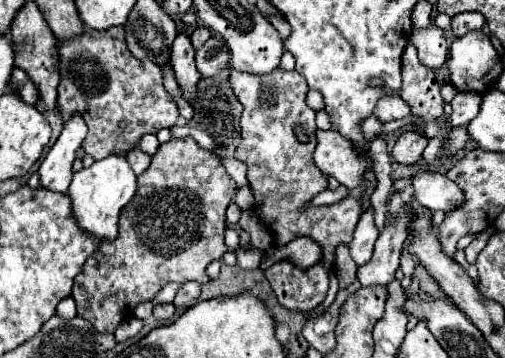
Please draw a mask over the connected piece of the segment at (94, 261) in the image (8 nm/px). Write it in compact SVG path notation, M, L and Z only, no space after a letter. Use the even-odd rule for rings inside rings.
M190 136L174 138L166 144L160 144L158 152L152 156L152 162L144 174L138 176L138 188L126 210L122 210L120 218L120 234L112 242L102 242L98 250L84 262L82 272L74 278L72 298L76 302L76 310L80 318L86 318L98 332L114 332L134 310L138 302L154 300L154 296L168 282L188 282L196 280L206 284L210 278L206 268L210 262L220 260L228 248L224 244L224 214L228 204L236 194L234 180L226 174L222 162L200 148L198 142ZM180 192L194 192L196 200L178 200Z

